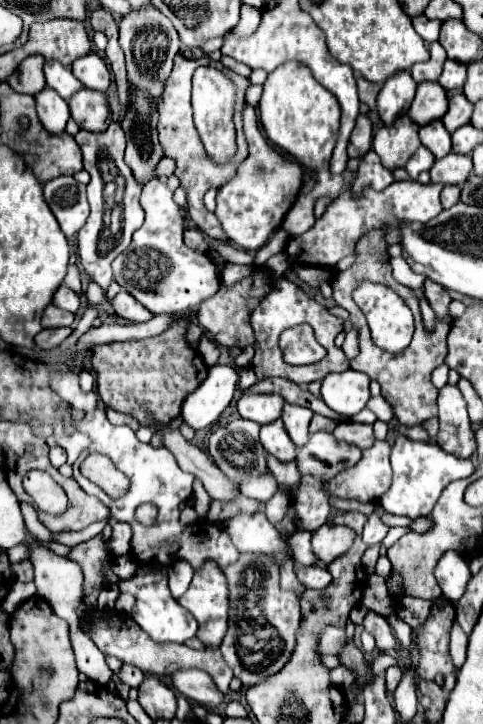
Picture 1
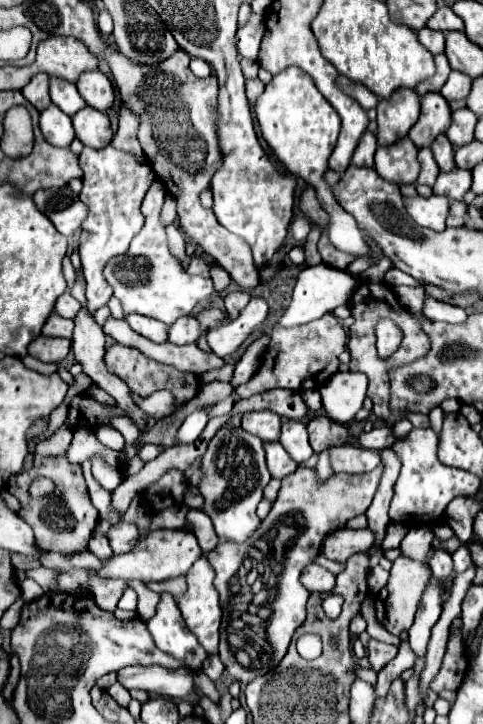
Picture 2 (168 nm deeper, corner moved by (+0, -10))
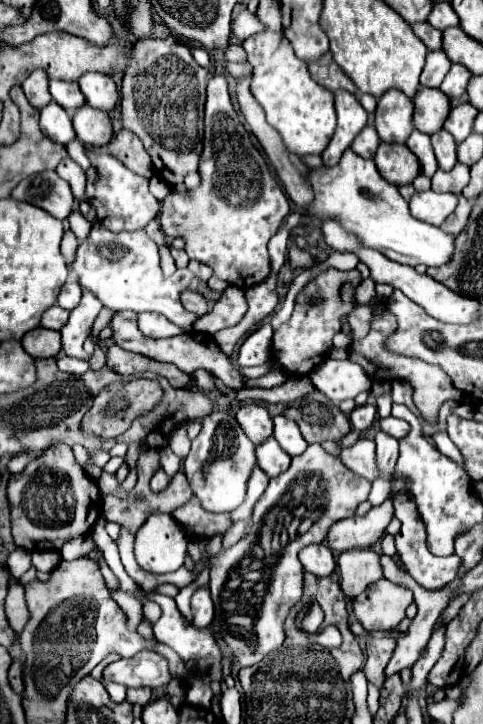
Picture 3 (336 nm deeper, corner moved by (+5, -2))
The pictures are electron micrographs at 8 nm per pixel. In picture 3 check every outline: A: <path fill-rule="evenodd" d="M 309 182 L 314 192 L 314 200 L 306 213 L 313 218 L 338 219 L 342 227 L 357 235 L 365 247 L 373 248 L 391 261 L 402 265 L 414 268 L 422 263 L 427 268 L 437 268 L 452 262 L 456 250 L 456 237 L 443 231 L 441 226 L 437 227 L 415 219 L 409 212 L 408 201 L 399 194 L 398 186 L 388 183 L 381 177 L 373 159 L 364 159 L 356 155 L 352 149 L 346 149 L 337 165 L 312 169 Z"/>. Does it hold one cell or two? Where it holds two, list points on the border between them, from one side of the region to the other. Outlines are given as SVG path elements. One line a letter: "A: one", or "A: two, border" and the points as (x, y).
A: one

